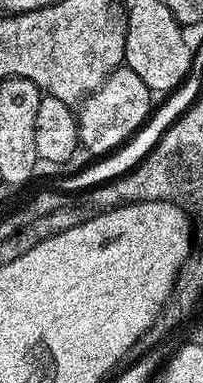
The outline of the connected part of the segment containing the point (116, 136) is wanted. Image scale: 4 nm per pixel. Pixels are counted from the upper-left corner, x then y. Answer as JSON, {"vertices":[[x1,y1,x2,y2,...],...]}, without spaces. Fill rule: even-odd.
{"vertices":[[124,65,111,72,105,78,105,83,95,89,85,102,80,104,77,116,77,138,80,146,85,147,93,157,107,155,117,150,122,143,126,143,134,135,151,114,151,93,143,80,129,67]]}

